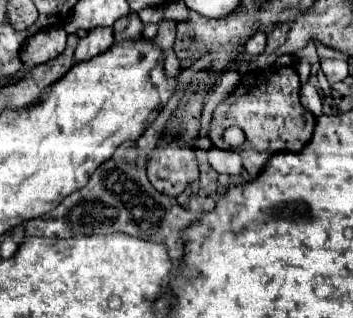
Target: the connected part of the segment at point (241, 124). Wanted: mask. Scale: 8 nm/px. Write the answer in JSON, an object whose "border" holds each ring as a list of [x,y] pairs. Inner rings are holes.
{"border":[[[291,66],[285,68],[269,68],[263,72],[251,72],[241,76],[241,84],[235,92],[231,92],[213,112],[209,138],[217,148],[235,150],[245,170],[255,178],[265,162],[277,152],[299,152],[309,138],[313,136],[315,116],[305,110],[299,102],[299,76]],[[229,126],[237,126],[245,132],[245,142],[237,148],[231,148],[223,142],[223,132]]]}

